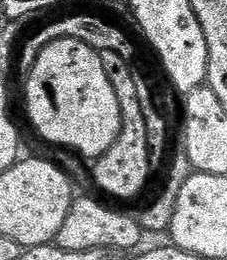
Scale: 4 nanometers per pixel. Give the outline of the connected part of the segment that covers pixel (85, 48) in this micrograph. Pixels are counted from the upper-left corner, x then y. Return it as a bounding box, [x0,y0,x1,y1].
[27,39,121,159]

